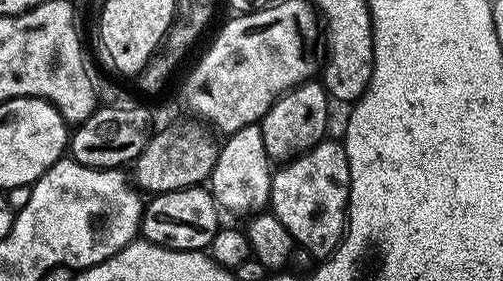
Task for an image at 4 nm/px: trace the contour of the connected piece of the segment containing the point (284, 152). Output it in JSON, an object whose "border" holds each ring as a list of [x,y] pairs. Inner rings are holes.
{"border":[[[307,81],[299,87],[293,87],[287,95],[282,95],[268,109],[268,113],[260,120],[262,136],[264,137],[264,149],[272,161],[289,161],[298,158],[306,151],[310,151],[316,144],[327,138],[326,126],[330,123],[330,105],[332,99],[323,84],[318,81]]]}

